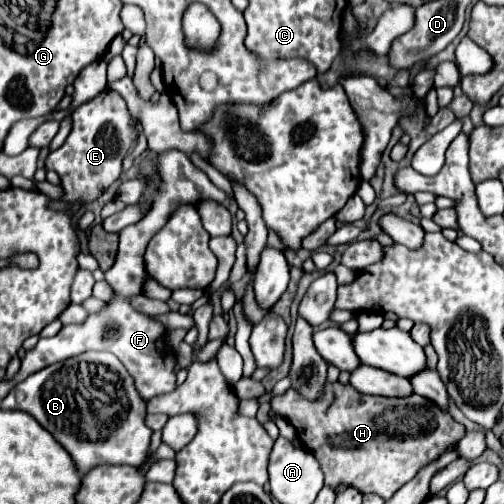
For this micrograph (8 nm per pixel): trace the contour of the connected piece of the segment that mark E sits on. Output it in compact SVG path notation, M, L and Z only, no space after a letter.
M100 92L92 100L84 102L72 114L72 132L68 134L62 148L54 150L46 158L46 170L54 170L62 178L64 200L82 200L84 204L96 200L110 184L120 178L122 160L136 140L126 102L116 92Z

